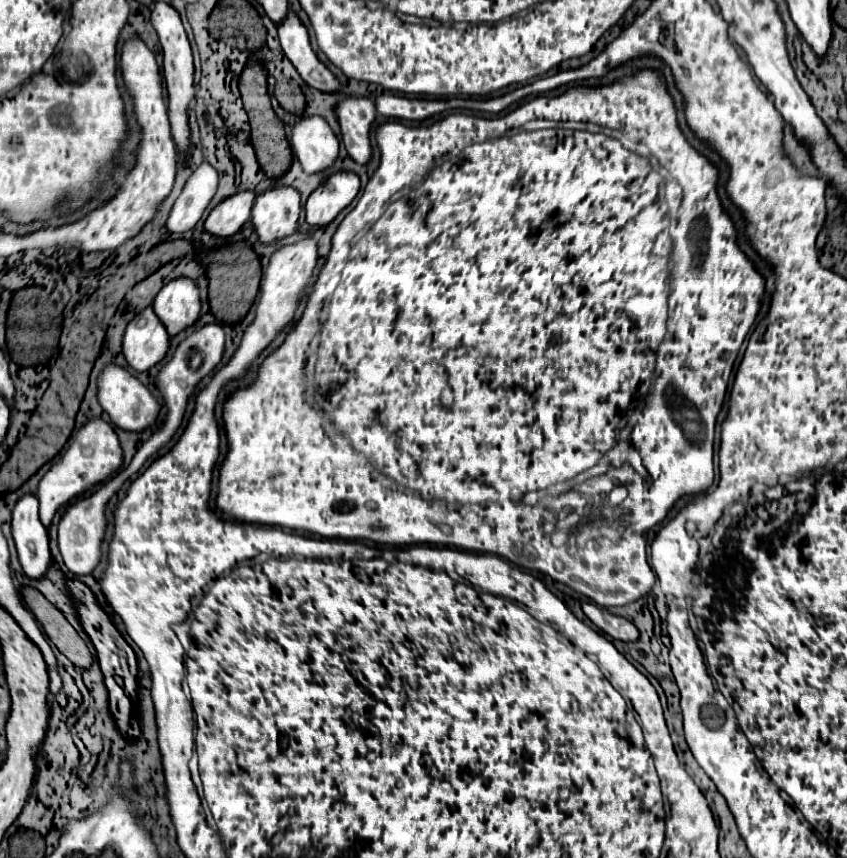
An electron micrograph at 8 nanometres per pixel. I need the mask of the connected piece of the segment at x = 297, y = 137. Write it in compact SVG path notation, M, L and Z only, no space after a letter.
M301 117L299 123L293 127L289 143L297 161L309 175L333 167L339 157L339 139L321 117Z

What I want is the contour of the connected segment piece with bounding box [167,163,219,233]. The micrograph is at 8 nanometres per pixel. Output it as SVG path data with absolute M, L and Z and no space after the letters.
M209 163L199 165L199 169L187 181L177 203L173 205L167 229L171 233L185 233L193 229L207 213L207 207L213 195L217 193L217 187L219 187L219 173Z

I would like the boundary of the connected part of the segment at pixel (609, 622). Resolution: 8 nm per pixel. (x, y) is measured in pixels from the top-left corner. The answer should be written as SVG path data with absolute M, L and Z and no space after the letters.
M583 603L581 609L601 631L605 631L607 635L611 635L613 639L619 639L619 641L637 641L637 637L639 637L637 627L631 621L627 621L625 617L617 617L617 615L609 613L607 609L601 609L595 603Z

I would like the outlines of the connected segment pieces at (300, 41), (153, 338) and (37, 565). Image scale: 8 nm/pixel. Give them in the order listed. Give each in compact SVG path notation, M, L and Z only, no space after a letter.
M289 11L287 19L279 25L279 41L283 53L293 63L293 67L307 85L321 93L337 93L341 89L337 77L317 59L315 51L311 49L307 29L293 11Z
M149 307L127 325L123 355L135 371L143 373L165 359L169 345L169 335L163 323L153 313L153 307Z
M31 493L21 497L13 509L13 539L23 573L41 579L51 565L47 529L39 519L39 501Z

